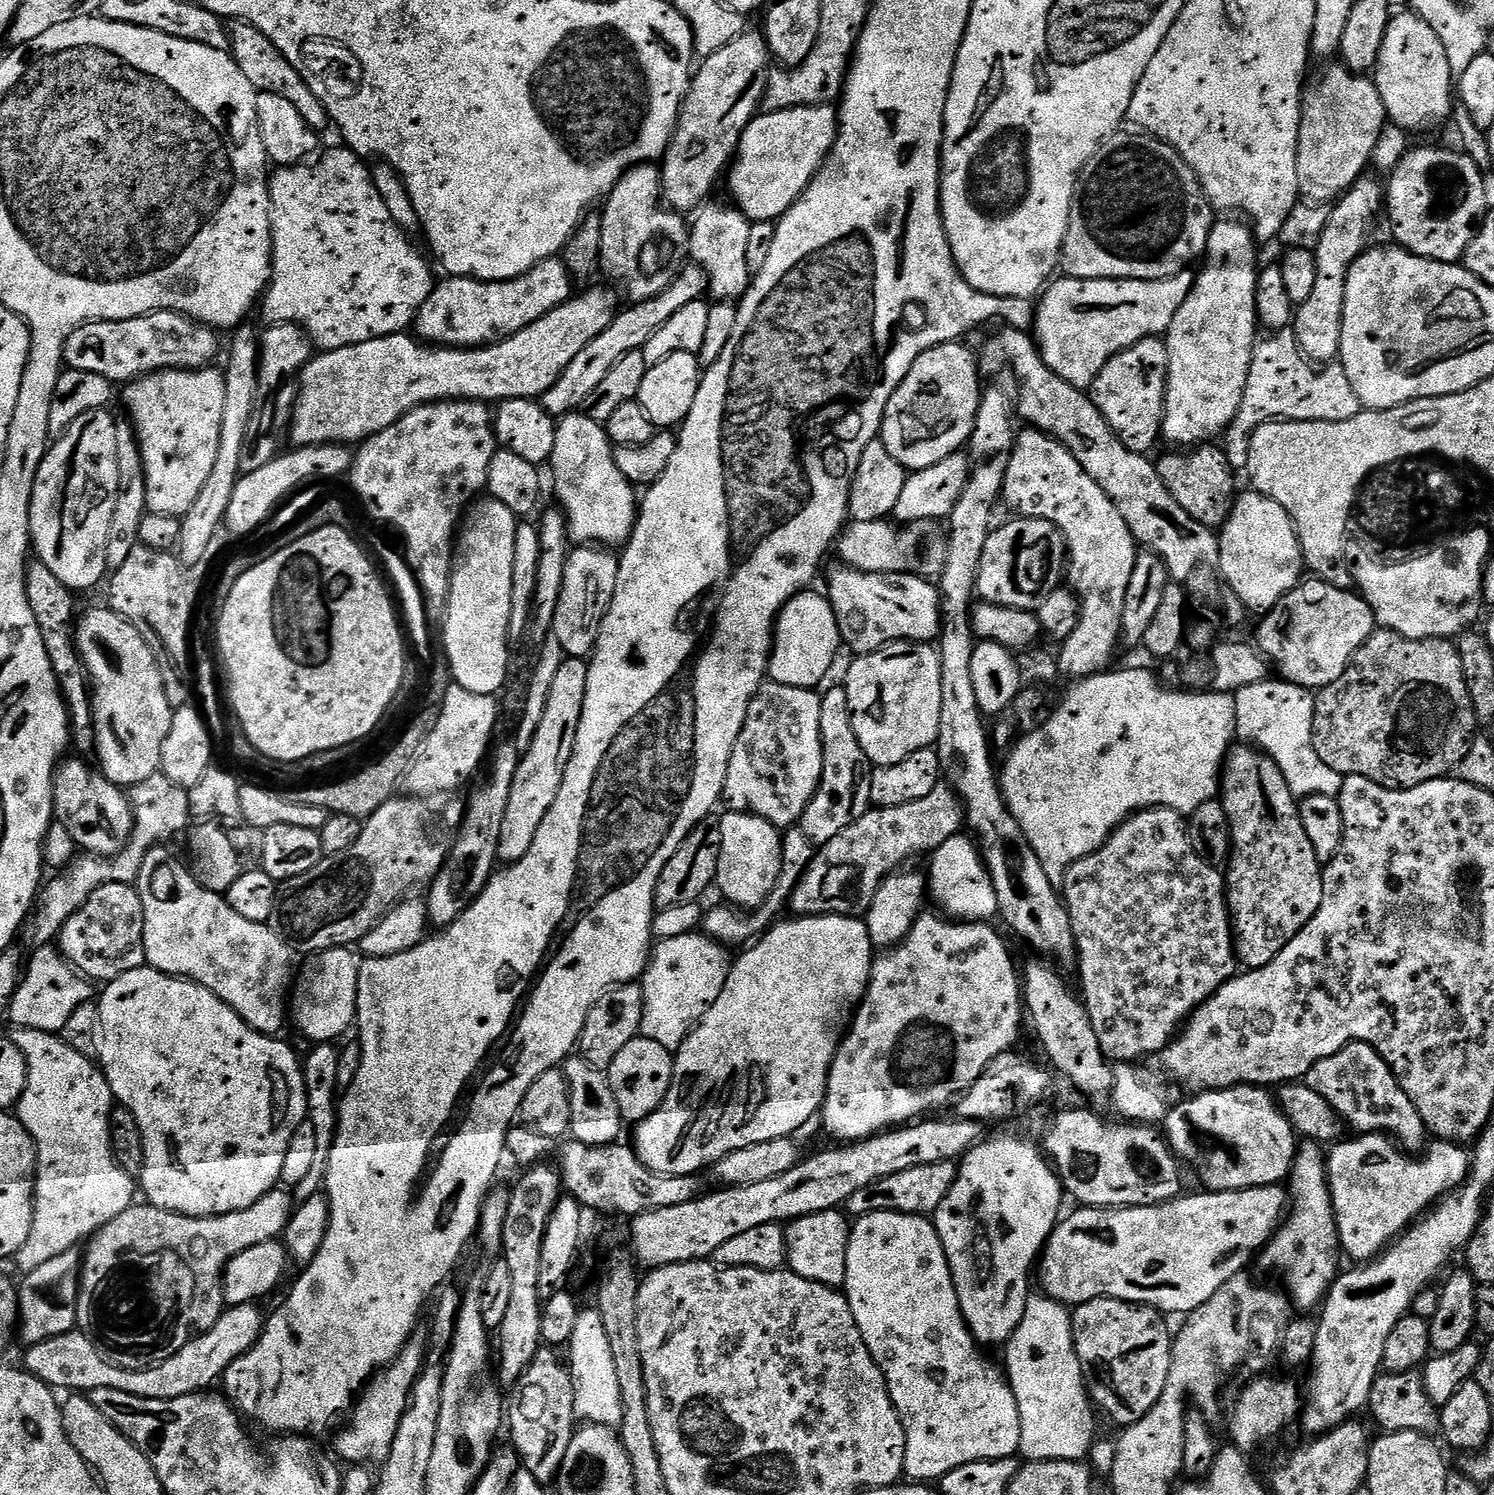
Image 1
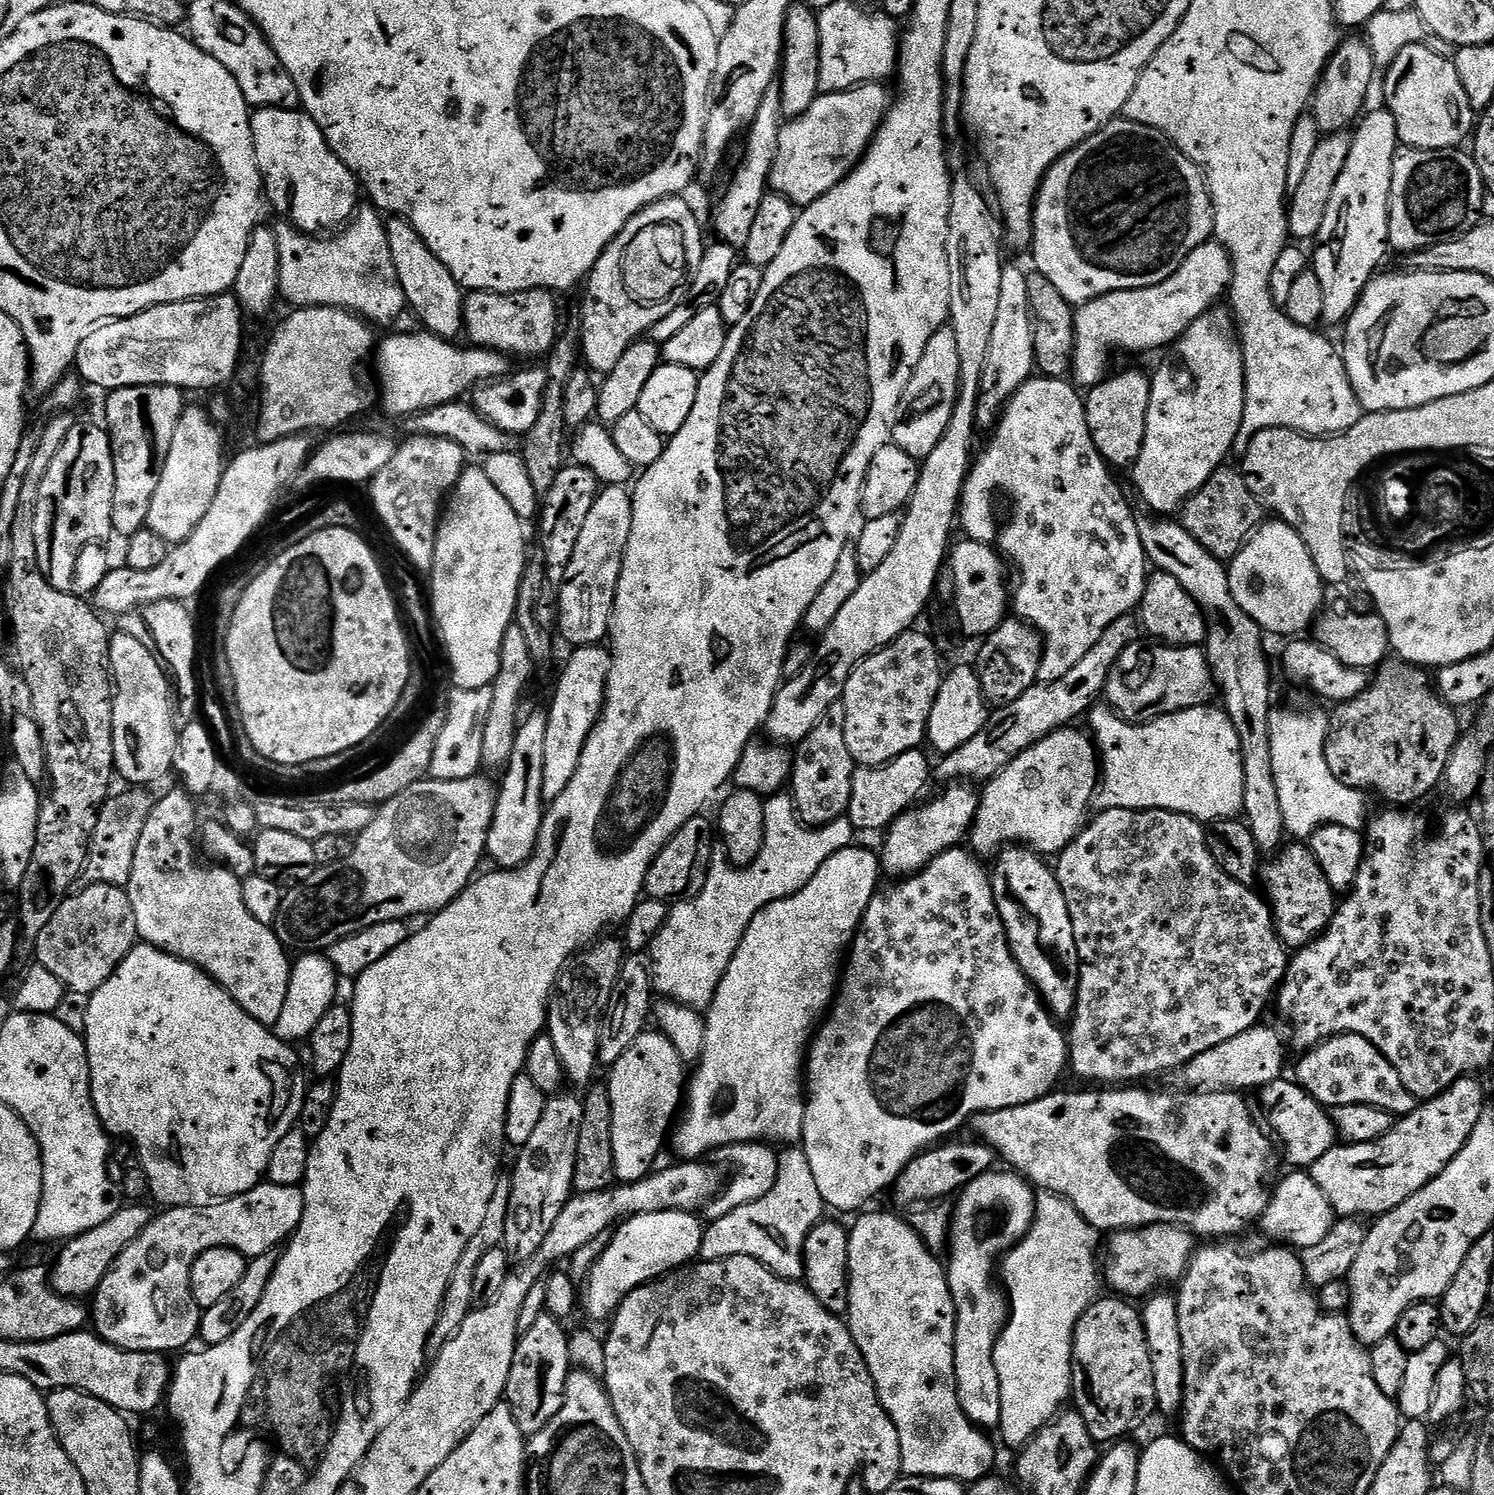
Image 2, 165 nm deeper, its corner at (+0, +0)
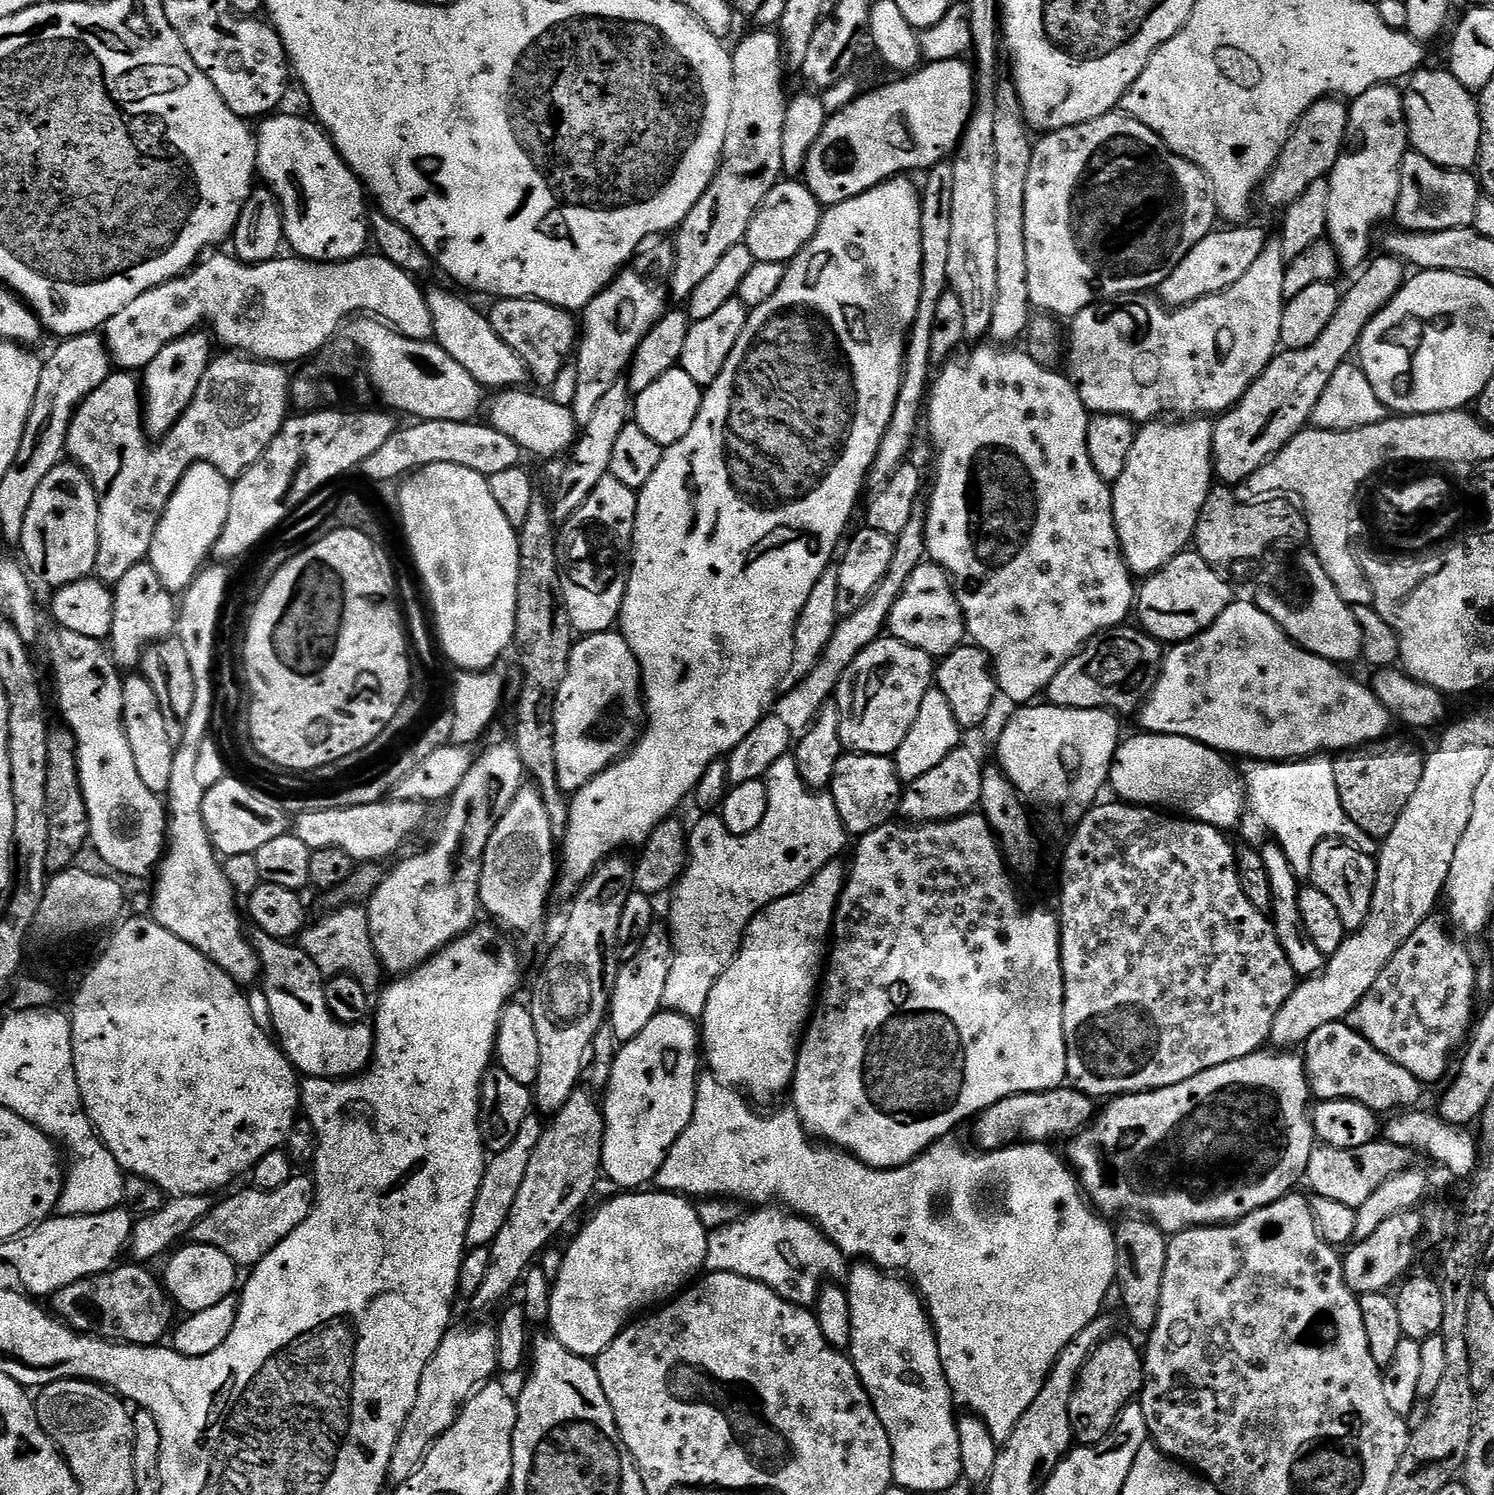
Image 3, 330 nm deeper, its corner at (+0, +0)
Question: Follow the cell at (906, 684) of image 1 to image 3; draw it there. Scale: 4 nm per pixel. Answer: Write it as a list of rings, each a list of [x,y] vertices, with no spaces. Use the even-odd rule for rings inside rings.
[[[891,634],[866,646],[836,685],[834,707],[840,714],[841,745],[848,752],[895,757],[933,684],[934,657],[930,654],[895,640]]]

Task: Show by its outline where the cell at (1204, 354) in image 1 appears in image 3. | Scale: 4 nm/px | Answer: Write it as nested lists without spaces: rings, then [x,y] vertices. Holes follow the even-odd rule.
[[[1192,418],[1187,422],[1148,422],[1137,431],[1134,446],[1130,446],[1130,458],[1126,458],[1126,470],[1111,485],[1120,553],[1133,577],[1151,576],[1193,543],[1198,514],[1202,514],[1202,506],[1214,487],[1212,426],[1211,419]]]

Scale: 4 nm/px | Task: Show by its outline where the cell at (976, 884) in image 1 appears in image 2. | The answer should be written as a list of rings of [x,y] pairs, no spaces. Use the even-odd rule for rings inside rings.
[[[1076,726],[1060,728],[1030,746],[1014,762],[1010,762],[993,780],[987,781],[979,793],[980,805],[976,821],[972,823],[970,848],[981,858],[995,858],[1009,845],[1023,845],[1037,856],[1055,857],[1085,827],[1084,815],[1094,804],[1098,781],[1102,776],[1102,764],[1096,745],[1087,731],[1079,732]]]

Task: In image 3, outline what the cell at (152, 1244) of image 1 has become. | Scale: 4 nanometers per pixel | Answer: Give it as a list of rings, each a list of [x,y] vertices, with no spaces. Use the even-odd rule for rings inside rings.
[[[293,1174],[286,1186],[273,1192],[247,1191],[240,1192],[221,1204],[219,1201],[190,1233],[195,1243],[209,1244],[222,1250],[238,1266],[254,1266],[259,1260],[266,1258],[266,1254],[270,1254],[274,1246],[278,1246],[307,1218],[314,1199],[314,1180],[308,1174]]]

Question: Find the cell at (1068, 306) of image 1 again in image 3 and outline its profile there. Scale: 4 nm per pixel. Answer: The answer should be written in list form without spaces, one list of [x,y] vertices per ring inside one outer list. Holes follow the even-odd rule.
[[[1232,226],[1227,229],[1229,232],[1209,232],[1208,236],[1195,244],[1190,254],[1186,254],[1180,265],[1160,283],[1159,299],[1169,309],[1185,308],[1187,304],[1193,304],[1234,286],[1234,282],[1238,282],[1238,278],[1242,278],[1242,274],[1246,274],[1246,270],[1254,266],[1266,243],[1266,235],[1264,236],[1262,229],[1244,227],[1248,226]]]

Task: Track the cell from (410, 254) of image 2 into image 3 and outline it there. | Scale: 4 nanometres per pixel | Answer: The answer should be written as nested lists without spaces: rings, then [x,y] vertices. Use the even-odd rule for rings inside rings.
[[[428,288],[426,292],[428,306],[430,308],[430,318],[432,319],[432,334],[435,343],[439,344],[458,366],[463,366],[481,386],[488,390],[508,390],[513,386],[520,386],[526,380],[526,369],[524,364],[494,334],[490,326],[487,315],[476,308],[471,308],[460,296],[455,296],[452,292],[447,292],[444,288]]]

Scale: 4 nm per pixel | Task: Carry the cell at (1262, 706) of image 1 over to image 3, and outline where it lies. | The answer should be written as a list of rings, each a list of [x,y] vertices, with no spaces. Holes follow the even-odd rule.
[[[1321,754],[1302,760],[1287,762],[1248,762],[1242,768],[1242,784],[1246,789],[1246,800],[1252,803],[1252,812],[1272,831],[1271,839],[1280,845],[1280,849],[1289,859],[1296,877],[1308,878],[1312,874],[1312,855],[1323,840],[1346,840],[1354,847],[1371,857],[1378,852],[1378,844],[1373,837],[1367,836],[1342,810],[1342,802],[1338,798],[1338,782],[1334,782],[1334,766],[1327,755]]]

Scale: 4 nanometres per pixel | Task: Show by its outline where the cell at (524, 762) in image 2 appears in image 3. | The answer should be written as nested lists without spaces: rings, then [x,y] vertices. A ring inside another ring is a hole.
[[[522,786],[498,826],[494,826],[482,858],[480,908],[493,916],[501,933],[532,936],[539,930],[548,891],[558,876],[558,854],[552,850],[552,839],[554,833],[540,791],[535,786]]]

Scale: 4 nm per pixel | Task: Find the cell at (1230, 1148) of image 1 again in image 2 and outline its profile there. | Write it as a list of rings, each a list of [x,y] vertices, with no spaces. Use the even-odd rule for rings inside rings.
[[[1281,1078],[1279,1080],[1274,1081],[1272,1084],[1268,1084],[1266,1085],[1266,1087],[1264,1087],[1262,1089],[1262,1091],[1259,1093],[1260,1096],[1260,1100],[1262,1103],[1265,1104],[1266,1107],[1268,1108],[1276,1108],[1276,1132],[1275,1135],[1278,1137],[1279,1140],[1279,1136],[1280,1135],[1280,1140],[1279,1143],[1282,1145],[1282,1152],[1283,1155],[1286,1157],[1287,1160],[1287,1156],[1288,1155],[1288,1160],[1290,1163],[1292,1163],[1291,1167],[1293,1169],[1296,1170],[1308,1170],[1311,1169],[1311,1166],[1314,1162],[1318,1162],[1318,1158],[1322,1158],[1322,1154],[1326,1154],[1329,1150],[1331,1150],[1334,1147],[1337,1147],[1338,1144],[1338,1137],[1336,1135],[1336,1128],[1334,1127],[1334,1125],[1332,1124],[1332,1117],[1330,1115],[1329,1109],[1325,1108],[1324,1105],[1318,1103],[1317,1100],[1315,1100],[1314,1097],[1312,1097],[1308,1091],[1306,1091],[1305,1088],[1300,1087],[1299,1084],[1296,1083],[1295,1079],[1292,1078]]]

